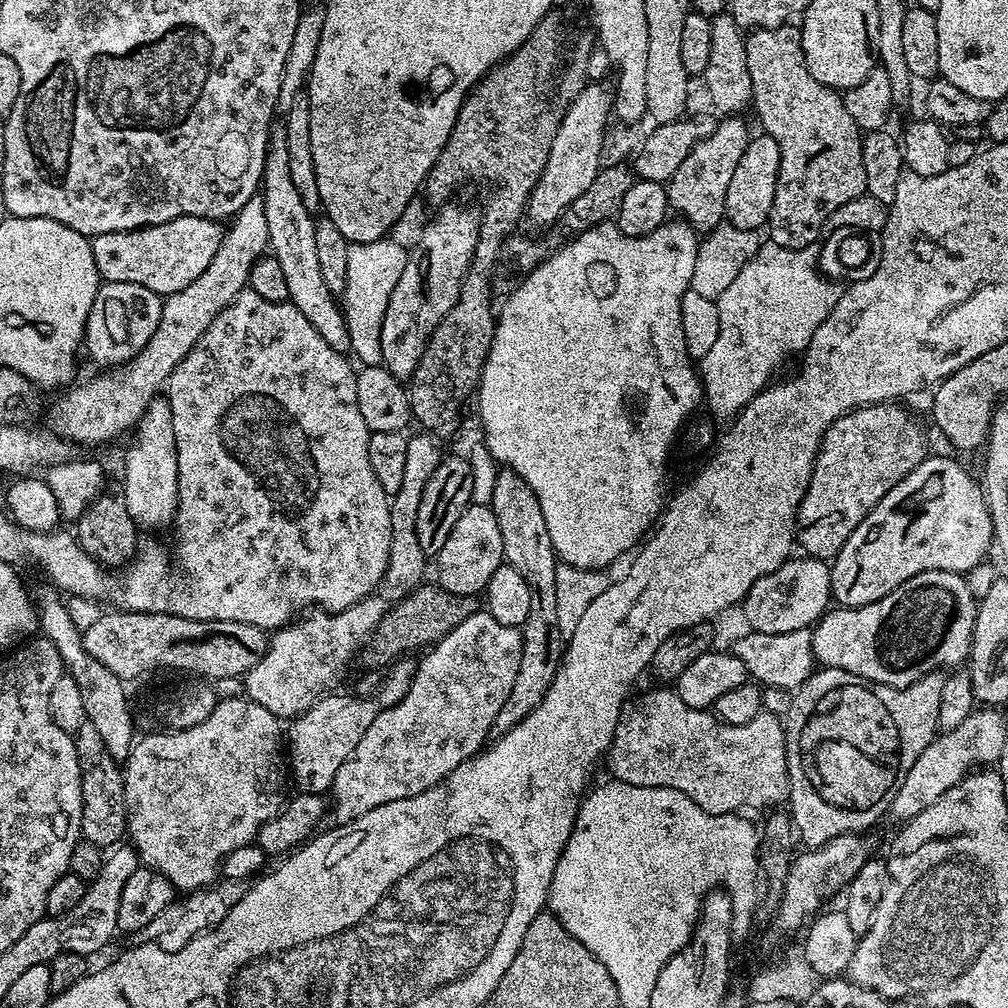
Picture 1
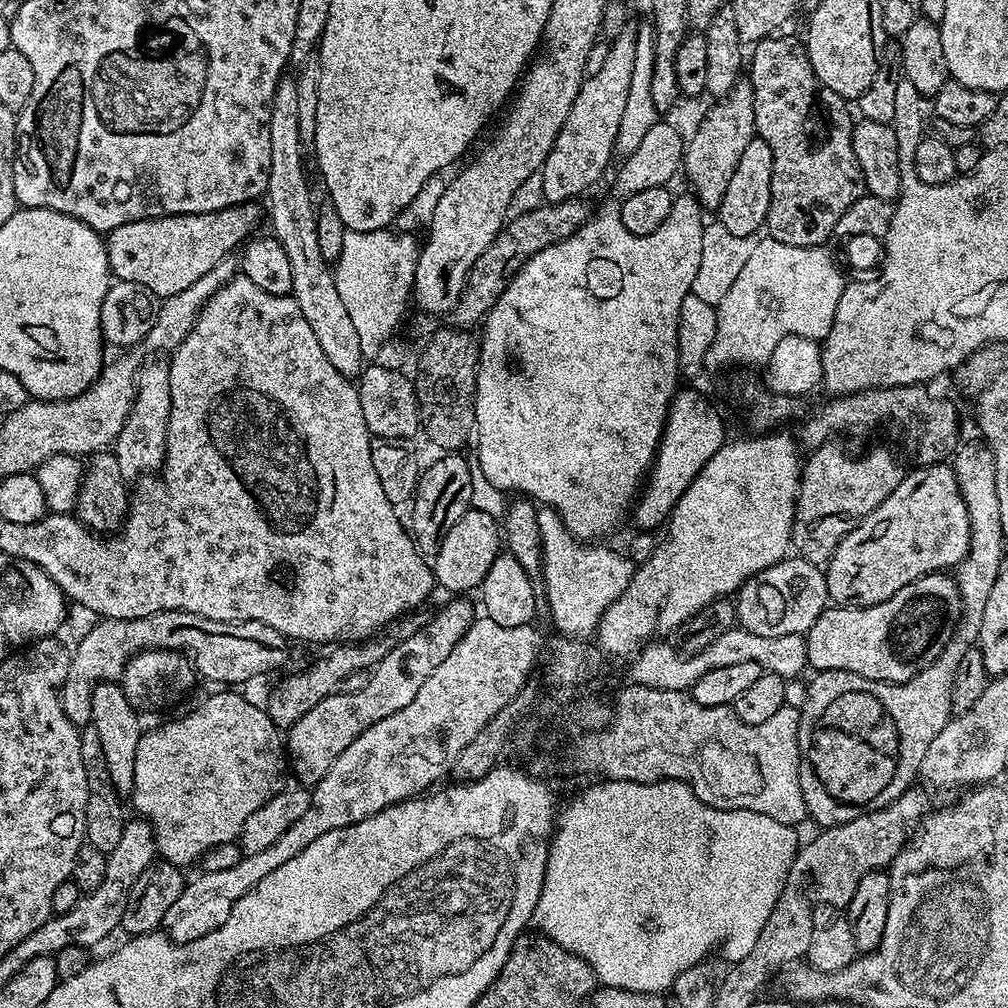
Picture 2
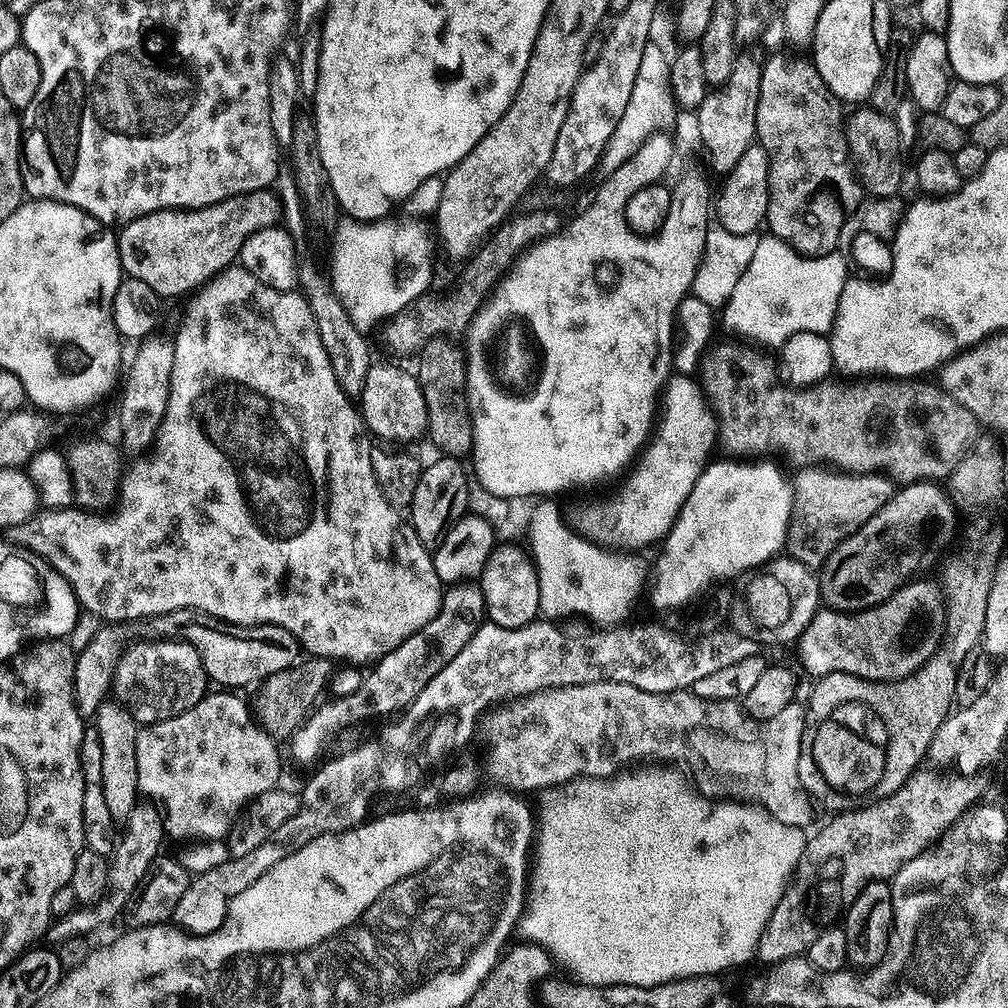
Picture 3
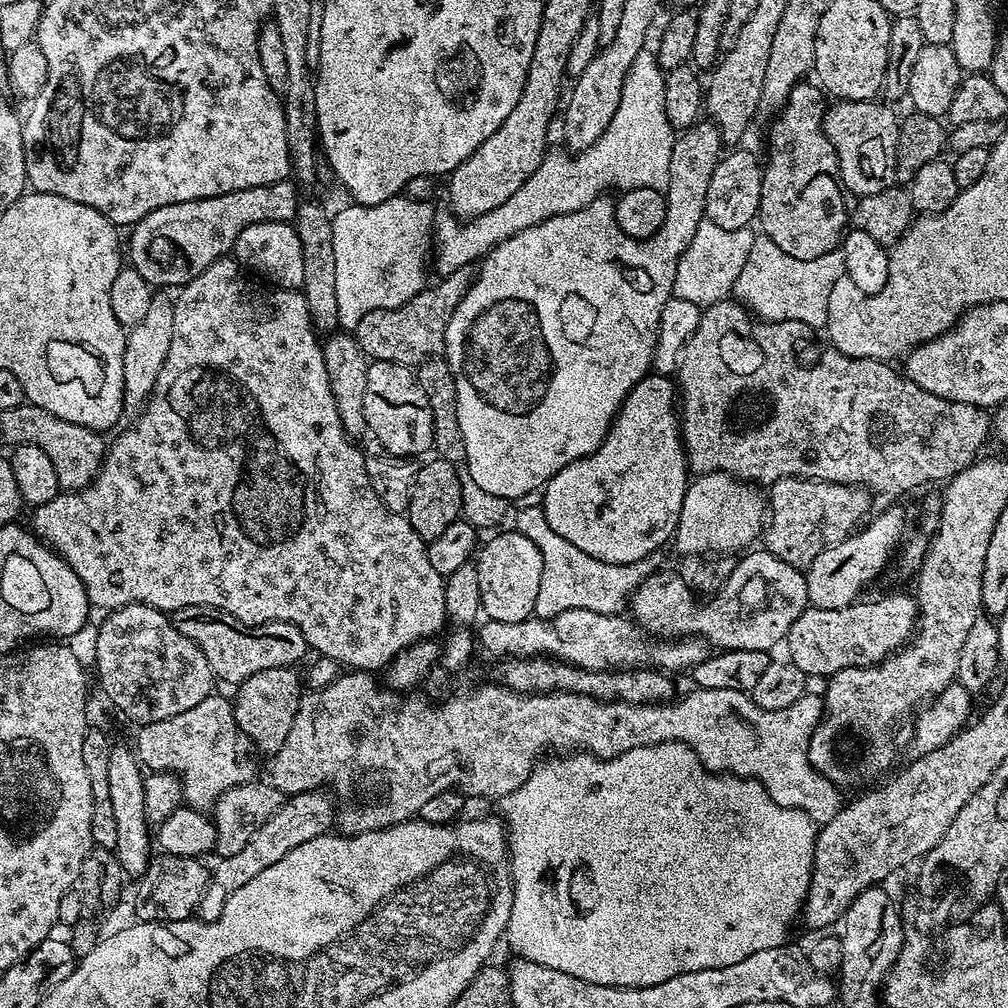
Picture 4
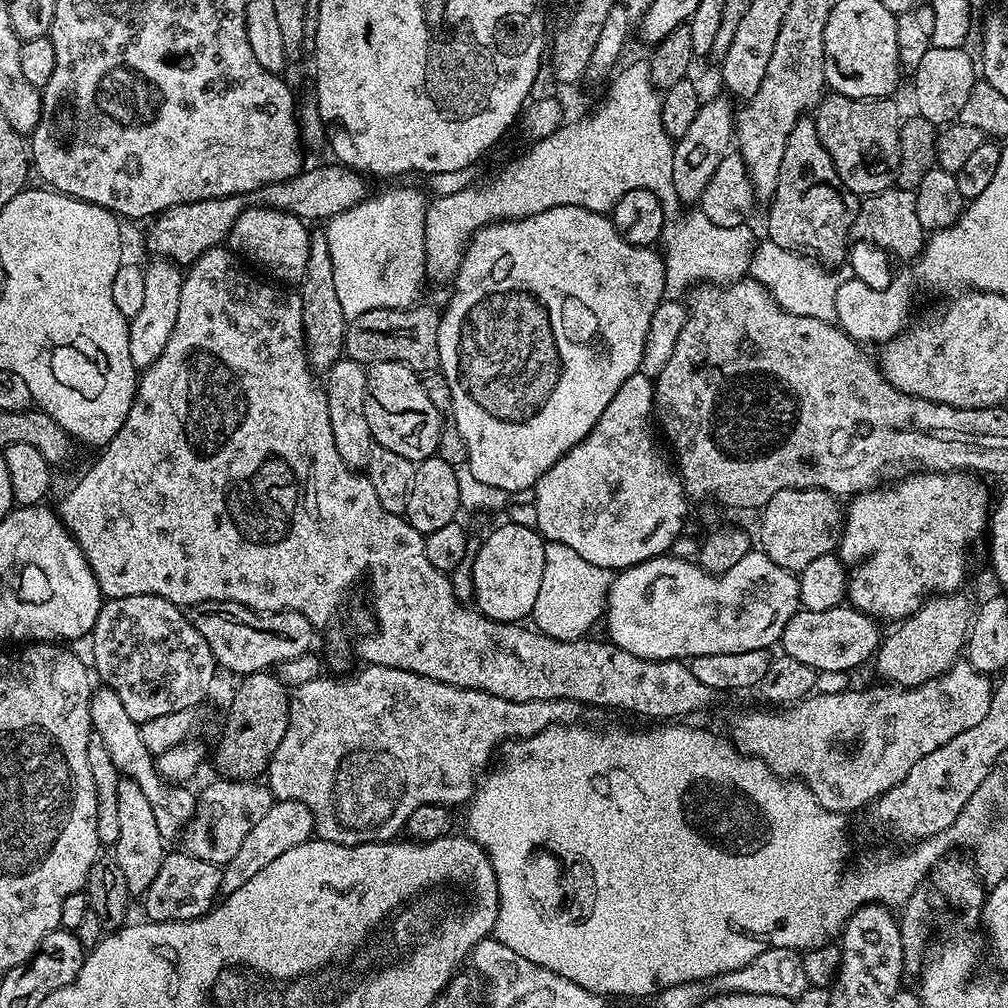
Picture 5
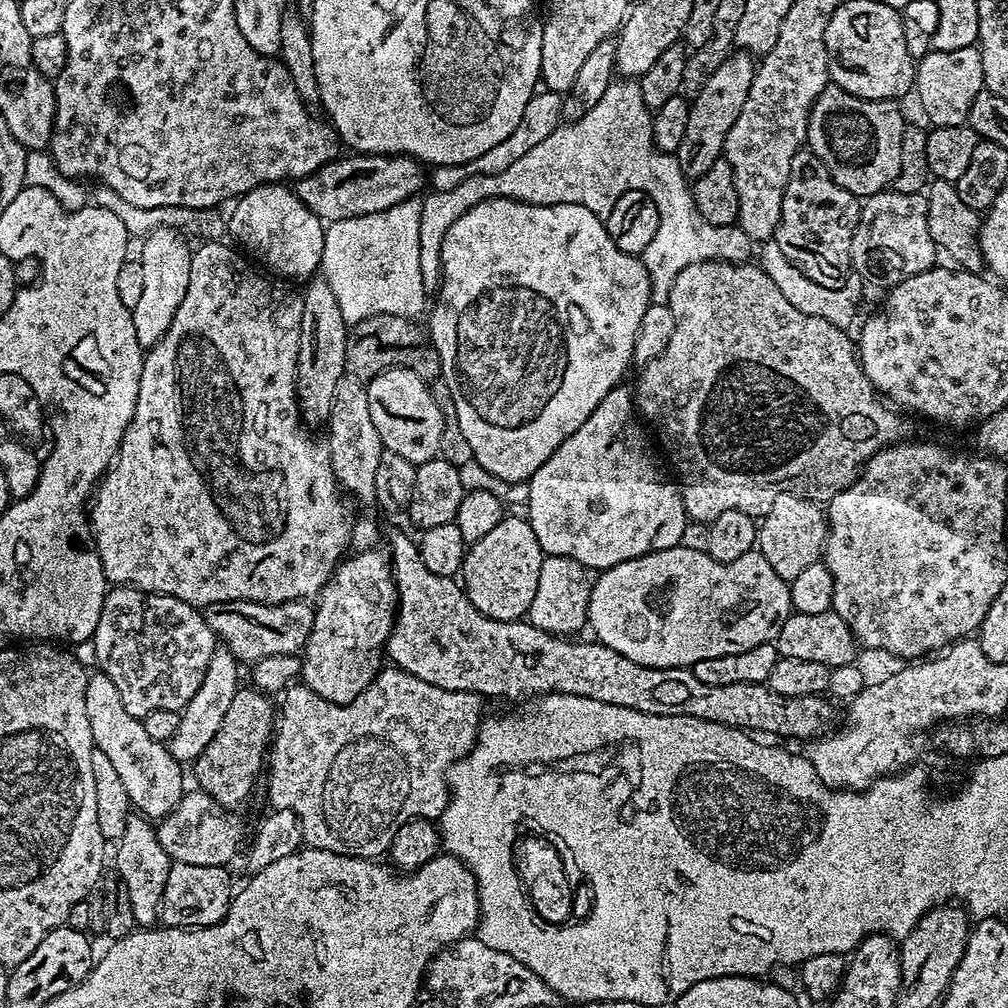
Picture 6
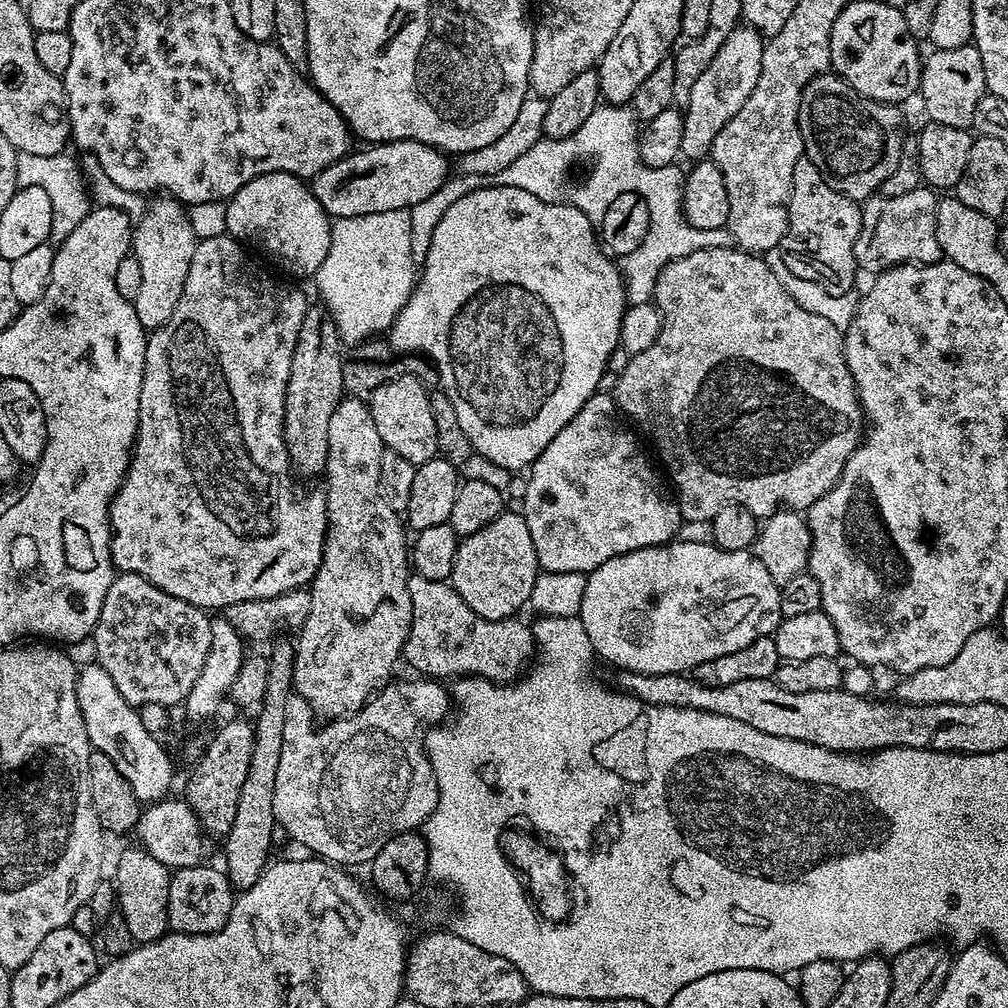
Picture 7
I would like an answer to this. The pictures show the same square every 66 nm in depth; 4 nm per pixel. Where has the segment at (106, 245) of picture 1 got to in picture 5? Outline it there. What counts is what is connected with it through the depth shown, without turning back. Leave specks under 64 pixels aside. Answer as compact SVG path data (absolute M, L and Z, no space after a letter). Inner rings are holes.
M336 162L328 163L321 163L319 165L321 168L312 168L309 172L308 169L302 170L289 180L274 182L266 185L265 188L259 188L254 193L255 203L260 206L283 208L308 222L311 220L327 222L339 212L350 210L356 204L361 204L369 198L370 191L367 184L369 181L361 173L352 168L345 168ZM243 195L223 196L213 200L199 200L189 204L175 204L159 213L148 228L148 248L156 258L167 258L177 266L191 266L211 248L221 247L232 232L234 222L244 212L246 201Z

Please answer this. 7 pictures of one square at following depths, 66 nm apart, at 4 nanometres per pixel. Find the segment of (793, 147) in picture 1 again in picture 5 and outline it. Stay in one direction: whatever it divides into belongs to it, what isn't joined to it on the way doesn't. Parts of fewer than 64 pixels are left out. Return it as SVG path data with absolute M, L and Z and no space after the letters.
M811 115L801 116L794 130L790 130L790 138L786 138L778 186L767 208L767 239L778 242L782 250L795 252L821 266L845 263L860 200L838 178L838 170L834 170L834 162L818 138L816 121Z

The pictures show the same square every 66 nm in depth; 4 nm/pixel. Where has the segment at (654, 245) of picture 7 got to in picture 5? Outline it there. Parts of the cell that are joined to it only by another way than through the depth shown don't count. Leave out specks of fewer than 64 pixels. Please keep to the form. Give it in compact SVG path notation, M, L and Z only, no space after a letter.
M699 210L684 212L676 224L664 226L662 255L664 258L664 295L670 300L680 300L693 286L702 284L734 284L748 276L752 251L758 236L748 229L747 223L738 226L714 226L706 214Z

